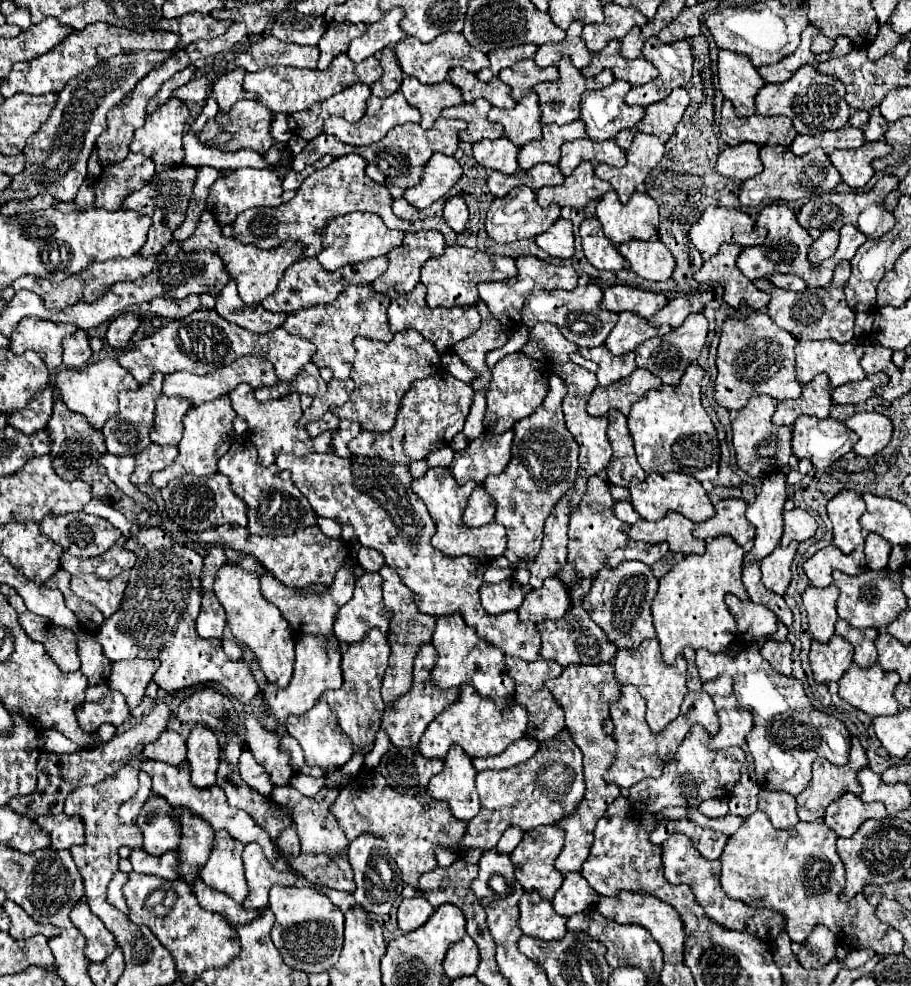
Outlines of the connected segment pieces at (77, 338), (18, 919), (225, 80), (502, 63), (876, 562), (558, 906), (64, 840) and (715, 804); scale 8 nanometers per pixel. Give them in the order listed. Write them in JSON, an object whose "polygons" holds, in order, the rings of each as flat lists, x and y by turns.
{"polygons":[[[76,330,74,334,62,340,64,346,64,366,66,368,84,368,92,356,92,348,88,342,88,330]],[[12,900,4,902,4,910,6,910,8,918,10,918,8,934,14,940,26,940,26,938,32,938,36,934,44,934,46,938,54,938,54,936,60,934,58,928,52,928,50,924,42,926,42,924,34,922,22,908,16,908,16,904,12,904]],[[226,72,220,80,216,80,212,92,214,92,214,98,220,106,220,112,228,112,238,100,252,100,257,99,255,95,244,92,242,88,242,78,244,78,244,72]],[[522,44,522,46,514,46,514,48,496,48,492,52,488,52,488,58,490,58,490,66,476,72,476,78,478,80,486,80,490,76,496,76,500,70,504,68,510,68,512,64,516,64,518,60,524,60,524,58,534,58,534,52,538,50,536,44]],[[868,534,866,536,866,564,870,570,884,570,888,566,888,556,890,556,892,546,882,540,882,536]],[[574,872,572,876,564,878,564,884,556,892,552,904,560,916,572,916,572,914,578,914,578,912,586,910,588,906,596,904,598,900,600,900,600,896,596,896,594,888,590,888,586,878,578,872]],[[56,814,36,818,40,828,50,836,50,848,64,850,74,844,84,844,84,824,76,816]],[[714,798,714,800,704,800,700,806,700,812,708,818,720,818,724,814,728,814,728,804,726,800,720,800,720,798]]]}

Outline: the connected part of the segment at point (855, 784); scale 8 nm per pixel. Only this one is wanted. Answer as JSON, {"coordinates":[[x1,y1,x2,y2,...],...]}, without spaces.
{"coordinates":[[852,738,850,758,848,758,848,764,846,766,834,766,828,760,816,760,816,764,812,764,812,780,810,780,810,784,806,786,806,790,800,796,796,796,796,802,798,802,798,818,802,822,814,822,814,820,822,818,824,812,826,812,826,806,832,800,836,800,838,796,842,796,844,792,860,794,860,782,856,780,856,772,858,772,858,768,864,768,864,766,868,766,868,760,866,760,866,752,860,746,860,740,858,738]]}

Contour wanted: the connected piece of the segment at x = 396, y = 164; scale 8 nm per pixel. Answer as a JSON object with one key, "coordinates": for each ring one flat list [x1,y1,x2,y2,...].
{"coordinates":[[440,116,440,118,434,122,434,126,432,126,430,130,422,130,420,124,396,126,396,128,392,128,380,142,376,142,376,144,372,144,372,146,348,146,348,144,344,144,344,142,340,142,340,140,334,140,334,138,328,136,328,134,320,134,320,136,316,136,314,140,310,140,310,142,306,144,306,148,304,148,300,154,294,156,294,160,292,160,292,170,294,170,294,172,300,172,300,170,304,170,306,166,310,166,310,164,306,164,308,160,314,164,316,160,322,158,322,150,318,150,318,142,336,142,336,146,338,146,336,156,338,156,338,158,344,156,344,154,350,154,350,152,360,154,360,156,368,162,368,166,366,166,366,176,368,176,368,178,372,178,374,182,384,184,384,186,394,184,394,186,400,186,400,188,406,190,406,188,410,188,412,184,418,184,418,182,420,182,422,166,424,166,424,162,426,162,434,152,442,152,442,154,446,154,446,156,454,156,454,152,456,152,456,148,458,148,458,144,460,144,460,142,458,142,458,134,460,134,464,128,466,128,466,124,464,124,462,120,450,120,450,118,442,118,442,116]]}

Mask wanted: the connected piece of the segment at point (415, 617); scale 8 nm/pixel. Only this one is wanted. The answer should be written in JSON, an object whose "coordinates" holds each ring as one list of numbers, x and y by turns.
{"coordinates":[[388,566,380,570,380,576,384,578,384,604,388,610,392,610,392,624,388,632,388,642,390,642,390,662,382,680,382,698,386,708,390,708,400,696,404,696,412,688,412,668,414,668,414,658,420,650,422,644,428,644,432,640,432,628,436,626,436,618,424,616,416,604,412,604,412,592,404,588,402,580,392,572]]}

